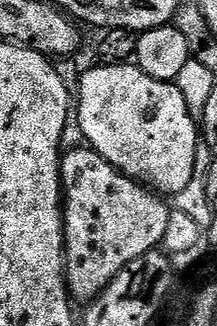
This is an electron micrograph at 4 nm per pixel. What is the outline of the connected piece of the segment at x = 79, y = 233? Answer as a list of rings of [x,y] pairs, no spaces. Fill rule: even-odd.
[[[87,146],[72,148],[69,152],[67,149],[67,151],[61,155],[60,186],[62,189],[62,207],[64,209],[64,278],[68,281],[68,291],[73,301],[84,300],[83,302],[91,302],[103,293],[110,281],[112,281],[127,264],[134,262],[134,258],[159,249],[161,245],[163,245],[170,208],[164,205],[167,203],[165,203],[157,193],[145,188],[144,185],[139,184],[136,180],[131,180],[125,172],[119,172],[110,162],[106,162],[106,158],[102,158],[93,148]]]

